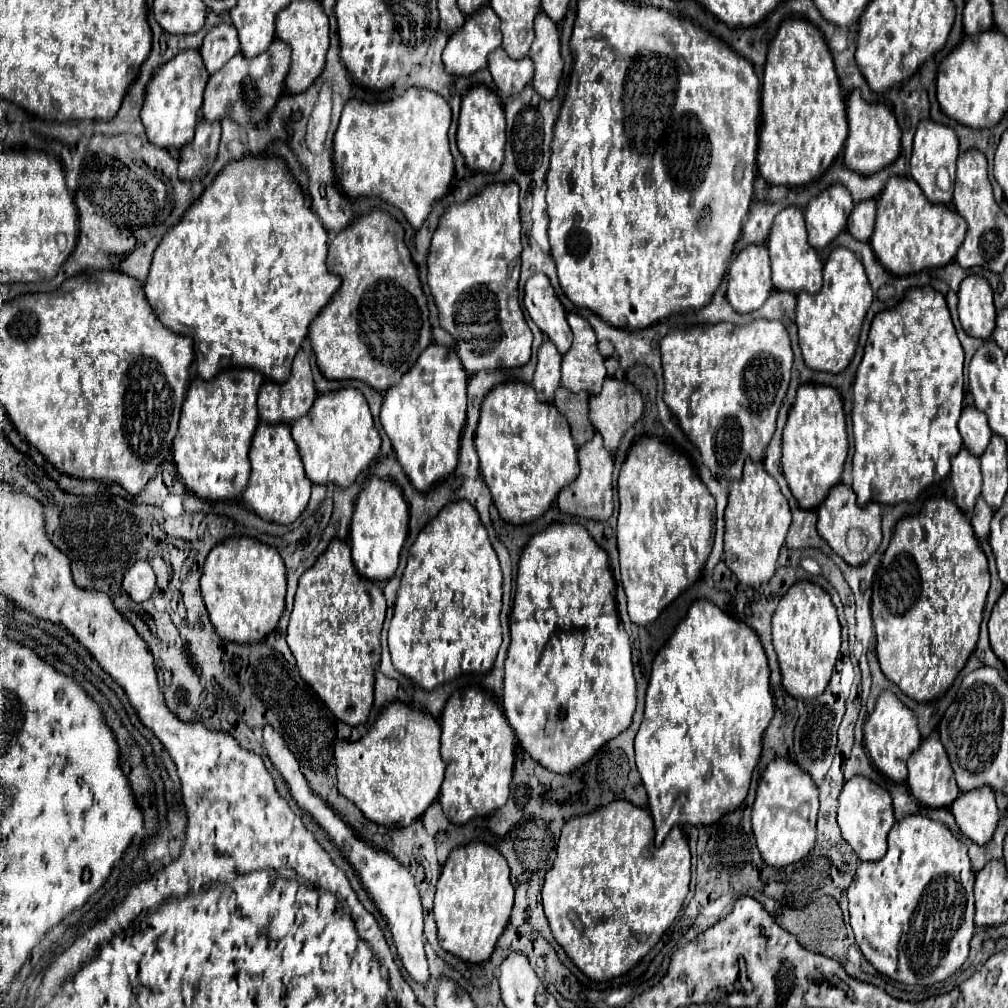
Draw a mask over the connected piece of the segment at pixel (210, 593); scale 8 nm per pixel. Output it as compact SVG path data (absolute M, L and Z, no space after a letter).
M230 537L208 553L200 587L216 633L224 641L252 645L262 641L280 621L286 595L286 567L274 547L248 537Z

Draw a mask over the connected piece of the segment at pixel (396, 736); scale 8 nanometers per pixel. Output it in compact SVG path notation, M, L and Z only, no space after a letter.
M400 701L390 703L370 733L358 741L340 741L336 745L336 767L338 767L338 791L352 801L370 821L384 827L408 827L412 821L422 817L432 801L438 799L446 763L440 755L440 725L422 709L412 709Z

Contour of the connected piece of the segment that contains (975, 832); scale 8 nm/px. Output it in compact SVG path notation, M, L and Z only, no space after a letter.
M990 787L962 793L950 807L960 831L978 845L986 845L998 825L998 807Z

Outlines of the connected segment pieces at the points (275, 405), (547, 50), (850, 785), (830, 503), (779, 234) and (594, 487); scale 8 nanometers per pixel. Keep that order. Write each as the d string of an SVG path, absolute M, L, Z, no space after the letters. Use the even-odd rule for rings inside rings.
M304 349L298 351L292 375L286 383L272 383L266 381L264 387L260 387L258 395L258 413L260 419L266 423L292 423L306 415L318 397L318 391L314 387L312 369L310 369L310 353Z
M544 11L538 13L534 21L534 41L530 47L530 59L534 61L534 81L532 87L542 99L554 99L562 69L564 69L564 59L560 55L560 33L556 23L544 15Z
M852 777L844 783L844 789L840 793L840 807L838 807L838 825L842 831L842 837L846 843L854 849L854 853L860 857L860 861L878 861L886 855L886 837L888 831L894 825L894 809L892 809L892 797L890 793L872 783L866 777Z
M838 483L830 495L826 497L826 501L818 507L818 533L820 537L834 549L834 553L838 553L848 565L856 565L860 567L862 563L866 563L878 549L880 541L882 541L882 531L880 531L880 505L878 503L868 503L868 507L860 507L856 503L856 495L850 487L846 487L844 483ZM850 529L860 529L866 535L866 547L860 553L852 553L848 549L848 531Z
M786 207L774 217L770 237L766 243L772 259L772 281L778 291L790 291L798 295L800 291L818 293L822 287L822 263L816 251L808 245L804 213L798 207Z
M596 433L592 441L588 441L584 447L578 449L578 461L580 461L580 475L574 483L564 487L558 495L558 509L562 513L574 515L574 517L586 517L594 521L606 521L610 519L614 511L614 497L612 497L612 455L602 445L602 435Z

